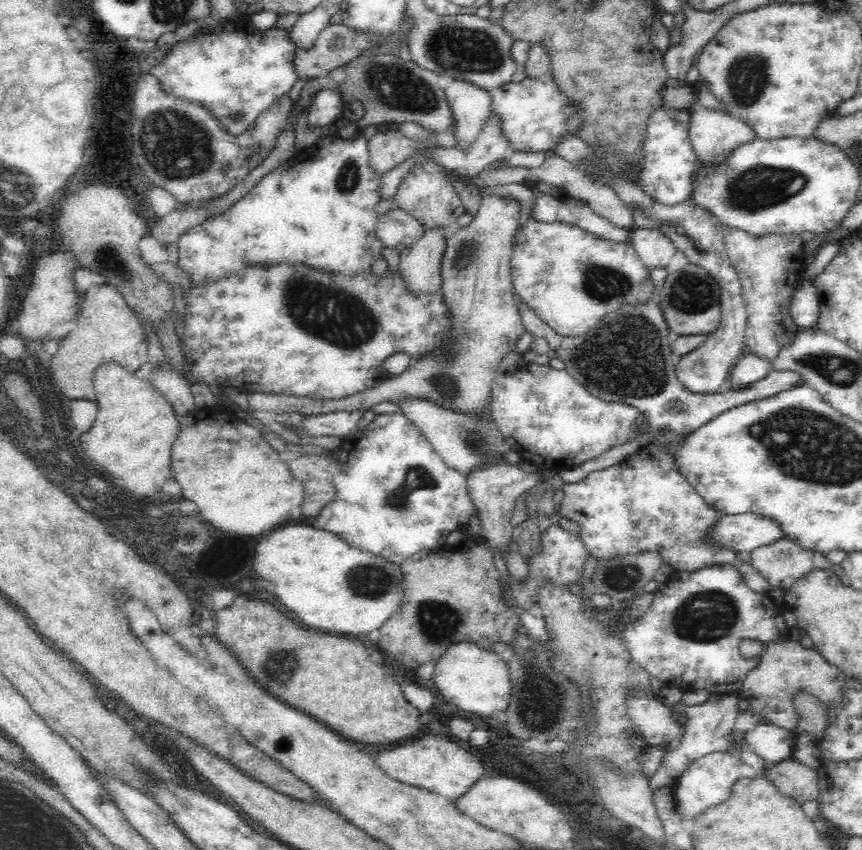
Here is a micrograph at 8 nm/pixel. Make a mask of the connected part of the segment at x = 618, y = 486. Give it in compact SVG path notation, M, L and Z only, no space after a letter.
M664 428L656 440L638 448L622 462L622 466L590 472L590 476L578 484L564 484L564 498L558 514L578 522L582 542L598 560L614 558L618 554L660 552L662 562L676 568L676 572L698 572L708 566L728 564L742 574L748 588L764 594L764 590L772 588L770 582L760 576L750 562L742 560L738 556L740 552L718 546L708 538L710 528L722 514L710 508L676 468L676 452L682 442L684 436Z

